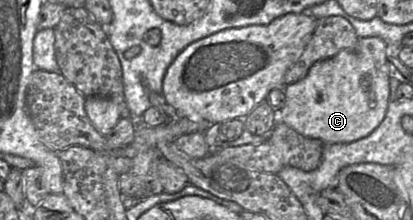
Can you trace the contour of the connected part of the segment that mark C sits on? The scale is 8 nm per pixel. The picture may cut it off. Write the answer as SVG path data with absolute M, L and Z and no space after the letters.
M359 38L354 48L316 62L303 79L285 86L285 105L278 121L324 144L349 143L368 136L383 121L390 102L389 50L381 38Z

